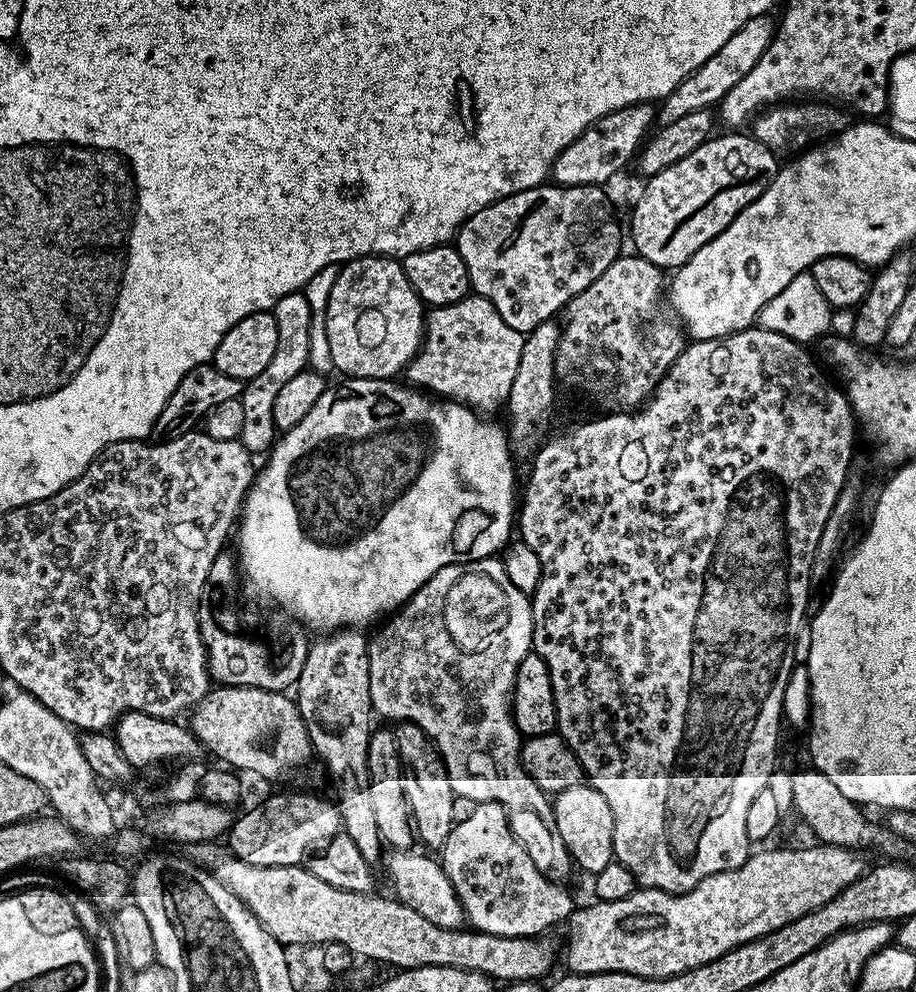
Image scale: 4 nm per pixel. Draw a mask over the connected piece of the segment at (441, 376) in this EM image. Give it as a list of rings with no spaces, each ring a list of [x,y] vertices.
[[[475,294],[466,295],[453,304],[432,308],[424,322],[424,339],[420,342],[416,357],[408,363],[407,383],[445,400],[466,404],[477,414],[489,414],[499,408],[501,411],[507,405],[510,386],[514,386],[514,377],[518,375],[524,338],[525,333],[514,330],[514,326],[506,326],[502,314],[494,310],[489,300]]]

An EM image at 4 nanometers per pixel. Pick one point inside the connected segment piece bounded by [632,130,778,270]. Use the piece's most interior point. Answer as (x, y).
(678, 211)

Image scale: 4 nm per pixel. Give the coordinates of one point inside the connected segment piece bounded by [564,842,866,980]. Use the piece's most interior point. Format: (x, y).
(652, 933)

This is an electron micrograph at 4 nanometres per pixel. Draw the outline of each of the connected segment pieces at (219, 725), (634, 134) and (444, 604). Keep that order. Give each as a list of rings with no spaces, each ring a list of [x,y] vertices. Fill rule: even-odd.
[[[216,686],[191,709],[191,716],[190,727],[197,740],[229,769],[276,780],[313,759],[306,722],[291,695],[257,688]]]
[[[641,102],[598,118],[598,122],[591,124],[583,134],[574,138],[574,142],[570,142],[570,146],[566,146],[566,150],[562,150],[562,154],[558,154],[552,164],[551,179],[564,188],[587,184],[607,185],[607,180],[614,179],[631,160],[633,163],[657,116],[655,103]]]
[[[503,559],[468,560],[464,564],[451,564],[438,570],[438,574],[431,576],[388,622],[389,624],[376,637],[373,635],[368,641],[370,702],[373,713],[377,717],[385,716],[386,719],[392,720],[391,722],[407,722],[421,728],[432,739],[432,745],[436,747],[437,754],[440,755],[446,766],[446,774],[450,778],[453,794],[462,798],[470,798],[482,804],[492,801],[501,804],[508,812],[512,833],[530,855],[530,860],[545,872],[553,871],[552,868],[558,862],[559,874],[566,875],[569,870],[572,870],[572,862],[568,852],[563,848],[560,849],[559,836],[555,830],[556,815],[552,809],[553,801],[550,799],[549,793],[544,792],[536,785],[534,778],[530,778],[524,773],[524,767],[520,764],[522,737],[512,718],[512,687],[516,684],[518,666],[522,662],[522,658],[526,658],[532,651],[532,605],[525,592],[518,590],[518,586],[514,586],[514,582],[510,582],[504,569]]]

